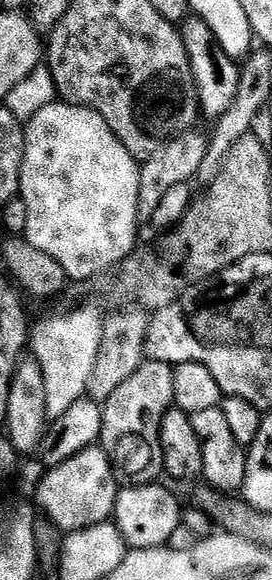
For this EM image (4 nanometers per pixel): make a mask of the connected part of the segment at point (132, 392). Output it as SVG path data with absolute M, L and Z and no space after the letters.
M145 360L133 373L133 376L121 384L109 396L107 402L102 403L103 427L99 442L107 454L111 471L115 473L115 477L120 483L127 486L149 486L158 479L155 477L160 477L163 474L163 453L161 452L159 429L161 428L161 420L167 411L172 409L174 403L173 380L174 369L167 363Z

